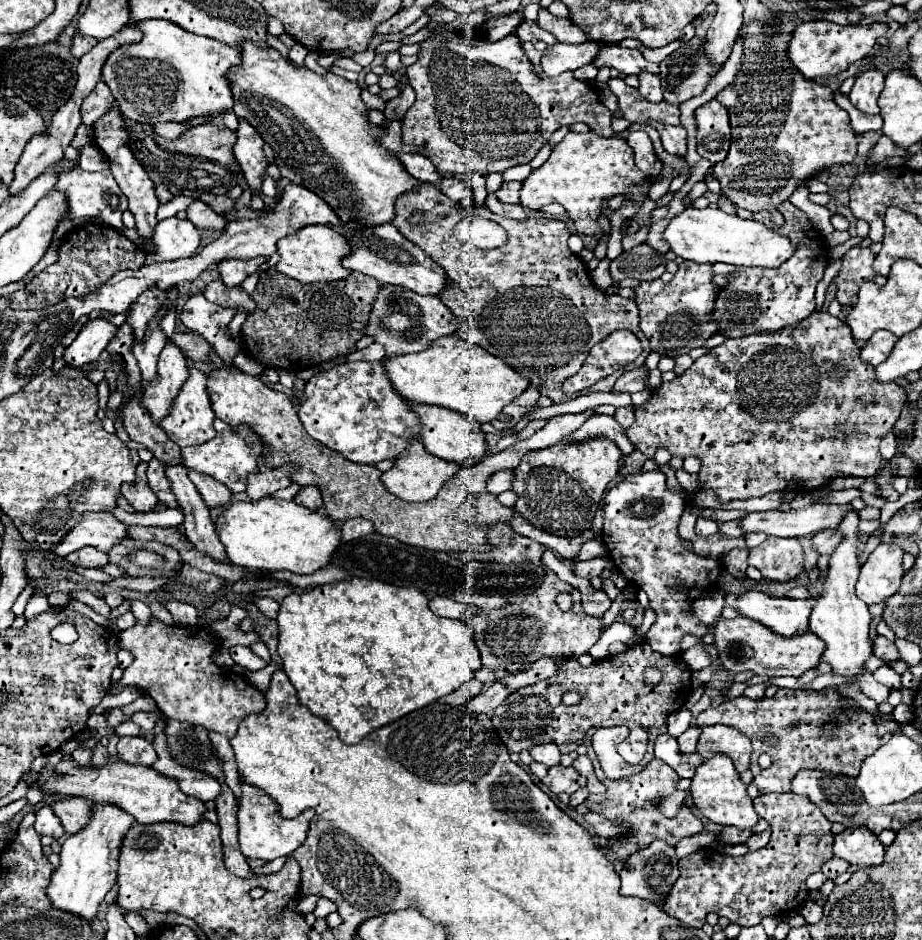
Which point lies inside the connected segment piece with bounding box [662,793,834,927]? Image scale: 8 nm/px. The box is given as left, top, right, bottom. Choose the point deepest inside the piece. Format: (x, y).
(746, 889)

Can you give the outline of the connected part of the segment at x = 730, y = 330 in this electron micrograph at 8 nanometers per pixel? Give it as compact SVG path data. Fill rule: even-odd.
M790 201L780 203L778 211L784 215L784 225L778 227L776 231L794 239L796 251L778 269L754 267L754 269L744 269L736 277L728 275L730 285L726 289L720 289L714 307L714 321L718 323L720 333L728 339L746 337L762 331L778 331L786 325L796 325L798 321L806 319L816 307L814 291L828 265L828 255L826 255L828 249L822 245L824 243L822 237L812 229L804 211L794 207Z

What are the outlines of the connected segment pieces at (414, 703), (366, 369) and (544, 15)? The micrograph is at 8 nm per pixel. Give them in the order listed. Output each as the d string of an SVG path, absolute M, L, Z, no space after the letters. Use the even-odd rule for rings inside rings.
M354 577L350 581L340 581L340 583L332 583L332 585L314 587L308 593L290 593L282 601L276 621L278 621L278 631L280 631L278 655L282 657L282 669L288 675L288 679L292 681L292 685L296 687L300 703L306 705L316 717L322 717L328 725L332 725L346 745L354 745L354 743L362 741L368 733L372 733L372 731L376 731L384 725L390 725L392 721L404 717L404 715L408 715L416 709L422 709L422 707L430 705L432 701L452 693L454 689L458 689L460 685L470 681L476 675L476 671L482 669L480 655L478 655L476 643L472 639L470 627L466 627L466 623L460 621L460 619L454 621L454 619L442 619L442 617L434 615L428 609L428 597L418 589L404 589L404 587L394 587L394 585L388 585L388 583L382 583L382 581L374 581L374 579Z
M348 361L334 365L308 379L304 395L306 401L298 409L304 429L310 437L354 463L374 465L384 459L396 459L420 431L416 415L402 395L390 387L382 361Z
M540 9L538 25L542 29L550 31L558 41L564 41L564 43L586 43L588 41L584 31L580 27L576 27L570 19L554 17L548 13L548 9Z

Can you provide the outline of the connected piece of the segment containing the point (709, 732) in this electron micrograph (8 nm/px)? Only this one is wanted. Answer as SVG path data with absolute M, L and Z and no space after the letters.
M710 725L710 727L702 727L702 735L698 741L698 753L704 759L714 757L716 753L724 753L734 761L736 771L742 773L748 769L752 743L746 735L742 735L734 727Z

